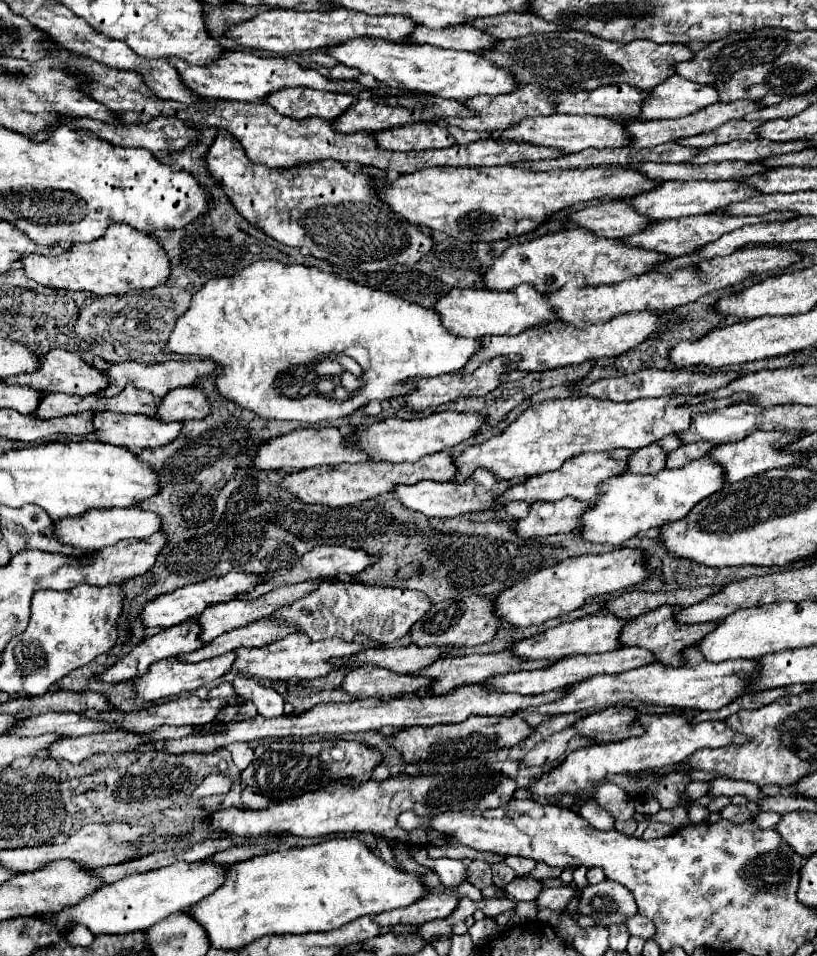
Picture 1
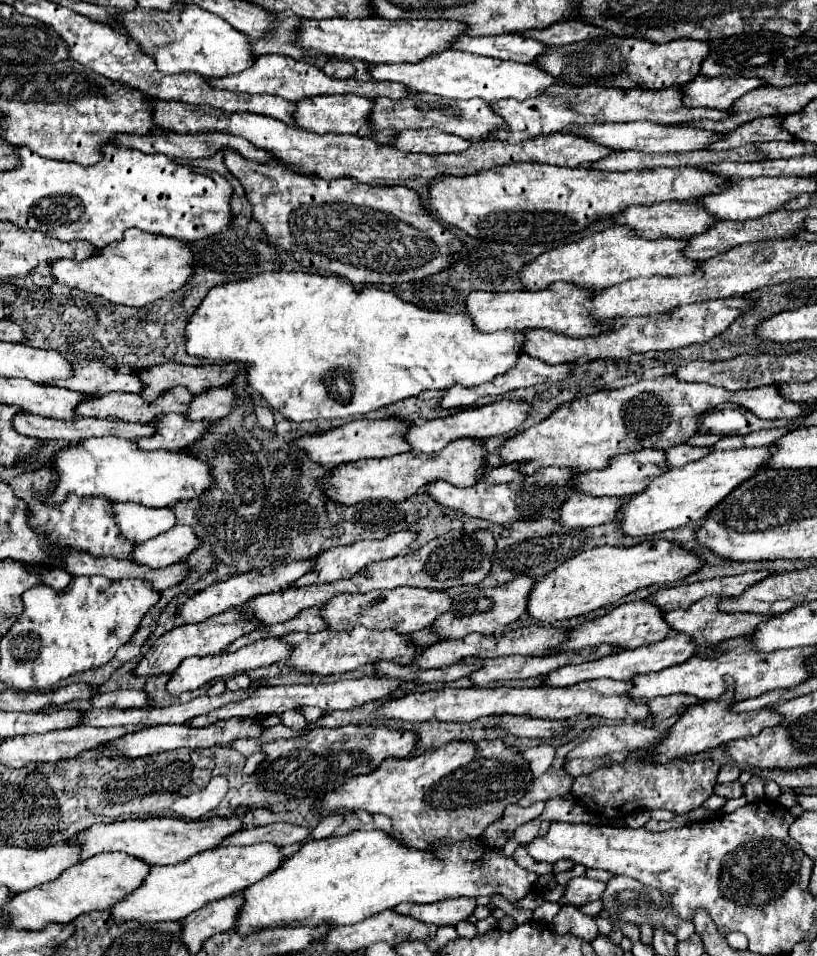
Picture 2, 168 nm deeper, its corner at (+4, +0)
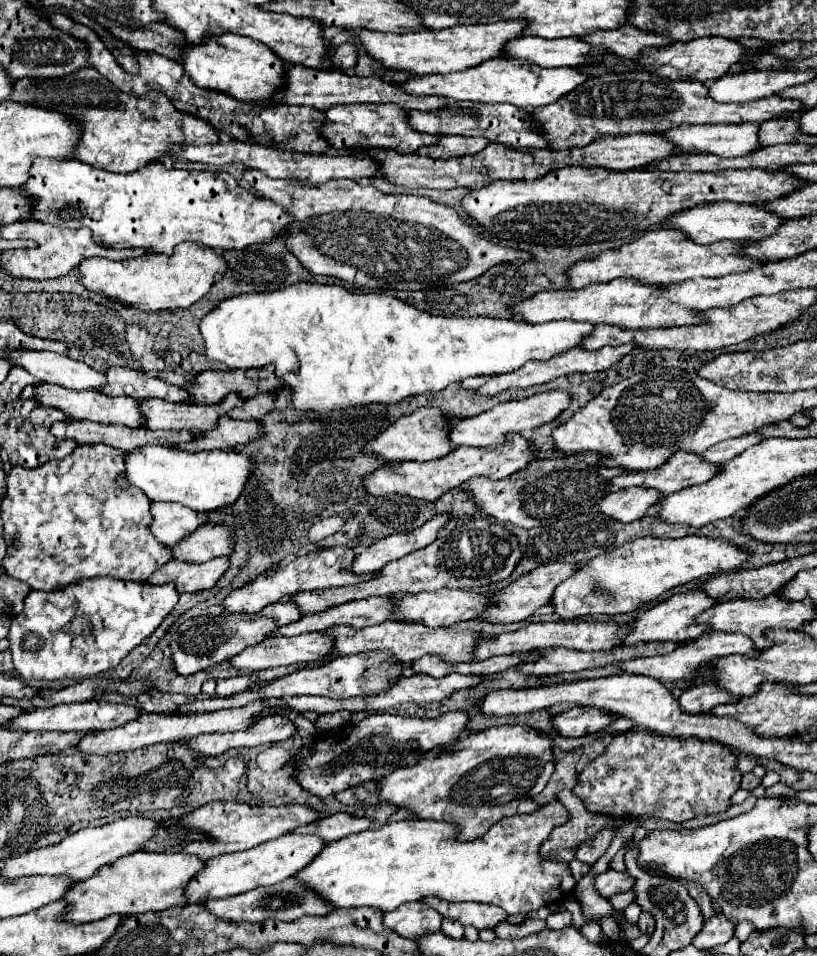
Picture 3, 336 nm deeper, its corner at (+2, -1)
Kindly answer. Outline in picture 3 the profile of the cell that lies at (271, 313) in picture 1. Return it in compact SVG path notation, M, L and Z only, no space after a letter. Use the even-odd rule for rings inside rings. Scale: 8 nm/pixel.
M297 282L271 292L231 296L201 320L201 336L209 360L225 362L229 368L239 368L233 364L251 364L243 368L275 364L275 376L289 388L293 406L317 414L331 414L351 406L395 404L407 396L439 392L465 378L509 374L529 360L547 360L575 348L591 330L591 324L571 320L525 324L517 320L493 320L487 316L433 316L389 294L355 294L337 284L311 282Z

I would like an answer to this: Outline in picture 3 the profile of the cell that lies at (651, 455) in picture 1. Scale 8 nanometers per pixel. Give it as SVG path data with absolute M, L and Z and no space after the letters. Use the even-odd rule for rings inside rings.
M749 434L749 436L741 436L741 438L731 438L731 440L723 440L715 446L711 446L711 450L703 452L701 458L705 462L711 462L711 464L721 464L737 454L741 454L745 448L757 444L761 438L757 434Z

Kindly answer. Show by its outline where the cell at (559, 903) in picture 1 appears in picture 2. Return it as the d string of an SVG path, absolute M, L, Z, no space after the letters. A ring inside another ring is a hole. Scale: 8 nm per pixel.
M575 877L569 881L567 891L563 901L569 905L585 905L591 901L597 901L605 893L605 885L599 879L589 879L589 877Z

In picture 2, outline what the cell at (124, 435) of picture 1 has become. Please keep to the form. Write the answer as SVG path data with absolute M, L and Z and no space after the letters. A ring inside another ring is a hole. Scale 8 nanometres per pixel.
M169 413L157 427L157 437L145 437L139 441L143 451L181 451L199 441L209 431L209 421L191 421L185 413Z

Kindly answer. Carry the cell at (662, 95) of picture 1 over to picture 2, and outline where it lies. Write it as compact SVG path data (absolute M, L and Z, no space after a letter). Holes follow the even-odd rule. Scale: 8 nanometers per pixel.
M699 75L685 87L685 105L693 107L713 107L713 109L731 109L733 103L763 85L761 77L743 77L743 75L719 75L707 77Z

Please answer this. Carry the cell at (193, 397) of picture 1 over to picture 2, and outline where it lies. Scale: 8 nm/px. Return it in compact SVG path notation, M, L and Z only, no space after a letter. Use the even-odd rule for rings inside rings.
M219 387L219 389L209 389L201 395L195 395L195 399L191 401L189 409L187 409L187 415L189 419L195 419L195 421L219 421L223 417L227 417L233 407L237 405L235 403L235 391L233 387Z

